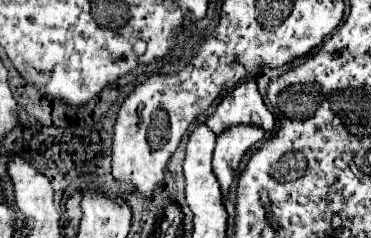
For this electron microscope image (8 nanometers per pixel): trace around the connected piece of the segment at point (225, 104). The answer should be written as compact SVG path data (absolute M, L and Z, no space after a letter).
M248 80L234 88L224 100L218 104L212 116L208 116L208 128L218 136L232 126L258 126L262 130L274 130L274 114L266 108L256 82Z

